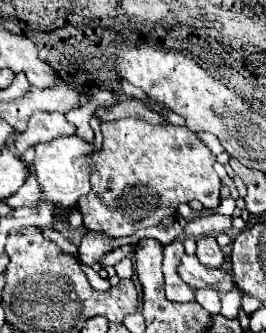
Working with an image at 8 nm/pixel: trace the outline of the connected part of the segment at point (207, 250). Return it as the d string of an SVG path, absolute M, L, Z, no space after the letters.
M205 237L205 239L197 239L197 257L201 259L201 263L205 263L207 267L221 267L223 263L223 251L217 245L215 237Z

